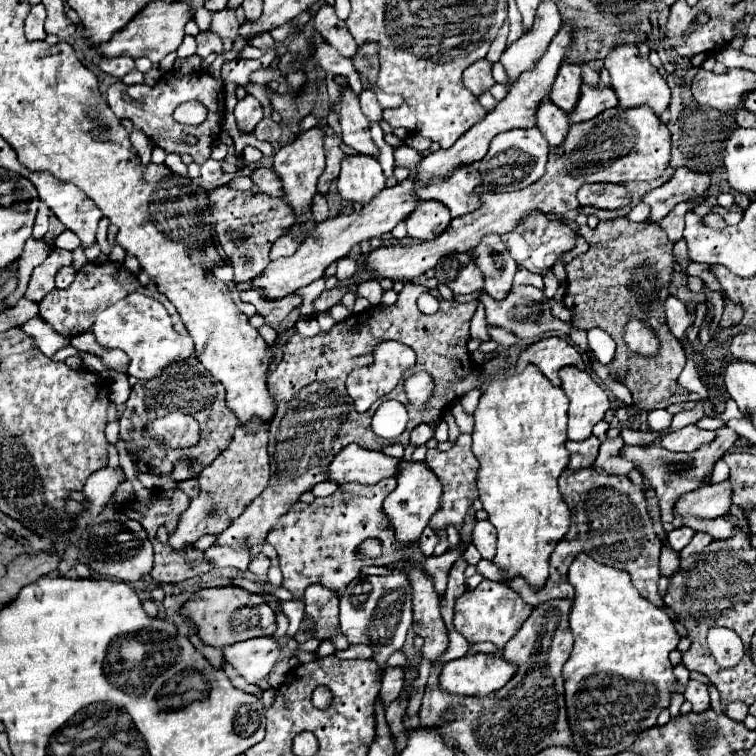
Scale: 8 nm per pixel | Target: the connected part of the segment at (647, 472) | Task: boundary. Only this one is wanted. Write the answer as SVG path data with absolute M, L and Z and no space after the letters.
M722 427L722 429L718 429L718 437L712 443L702 445L694 453L670 453L664 447L656 447L656 445L650 445L650 447L632 447L632 445L626 445L626 447L622 447L620 455L624 459L634 461L638 465L638 469L642 471L642 475L656 487L656 495L658 495L660 509L662 509L662 521L672 521L672 505L676 503L676 499L682 493L698 489L700 483L702 483L702 479L714 469L714 463L734 445L734 441L738 437L740 435L734 429Z

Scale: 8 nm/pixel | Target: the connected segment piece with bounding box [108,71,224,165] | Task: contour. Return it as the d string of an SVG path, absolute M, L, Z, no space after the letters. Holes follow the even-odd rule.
M206 71L200 73L192 73L192 75L170 75L166 73L154 87L148 85L124 85L122 81L116 81L110 89L108 89L108 105L112 107L112 111L124 119L130 119L134 123L136 129L140 129L156 147L164 149L166 153L190 153L194 157L194 161L198 165L202 165L208 157L210 151L214 147L214 141L220 135L220 117L222 117L222 109L224 109L224 89L222 85L208 75ZM184 101L200 101L202 105L206 105L208 109L208 119L200 125L180 125L174 121L172 113L174 109L184 103ZM182 135L196 135L198 143L196 145L186 145L186 143L176 143Z

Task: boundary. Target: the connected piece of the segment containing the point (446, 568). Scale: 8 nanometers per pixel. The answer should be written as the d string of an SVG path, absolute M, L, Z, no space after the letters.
M462 539L456 547L452 547L450 551L446 551L444 555L438 555L438 557L426 557L426 561L420 565L422 571L432 577L434 581L434 589L436 593L442 597L444 591L446 591L446 583L448 583L448 573L456 561L456 557L462 555L462 551L468 547L470 539Z

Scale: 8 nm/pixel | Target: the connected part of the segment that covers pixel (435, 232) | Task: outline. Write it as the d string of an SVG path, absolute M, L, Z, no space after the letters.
M422 201L408 217L406 217L406 227L408 227L408 237L416 241L430 241L444 233L448 227L448 221L452 221L448 209L440 205L440 201Z

